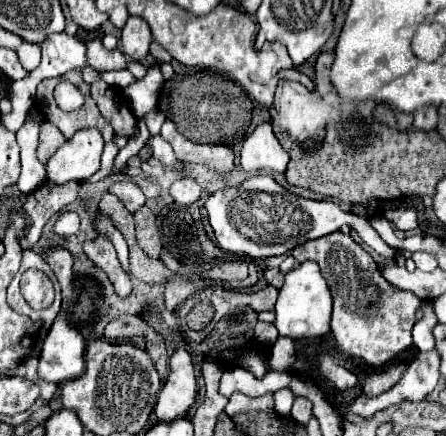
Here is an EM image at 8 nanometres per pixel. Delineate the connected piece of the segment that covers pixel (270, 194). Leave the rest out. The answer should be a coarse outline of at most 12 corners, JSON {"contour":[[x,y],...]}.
{"contour":[[272,176],[214,192],[218,246],[282,256],[348,224],[384,260],[404,256],[336,202],[300,198]]}

